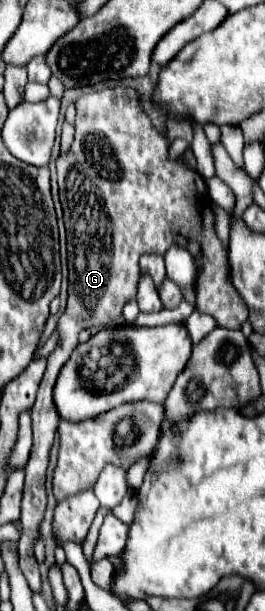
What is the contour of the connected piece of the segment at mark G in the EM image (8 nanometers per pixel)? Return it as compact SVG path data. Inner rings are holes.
M106 88L100 92L84 94L76 102L76 134L74 142L70 146L70 152L60 154L56 158L58 168L58 184L60 184L60 202L64 210L64 224L68 234L68 270L70 270L70 288L68 288L68 306L66 312L58 320L58 344L48 356L48 366L36 396L36 402L30 410L34 420L34 446L30 452L30 460L26 464L26 482L24 482L24 494L22 494L22 514L20 514L20 570L26 576L30 590L40 594L42 592L42 578L38 570L38 562L34 558L34 544L40 540L40 522L44 518L46 510L46 468L50 460L50 448L56 438L56 430L60 424L58 410L54 408L54 384L58 378L58 372L62 364L66 364L66 358L70 358L70 352L78 344L78 334L82 328L108 328L112 326L120 316L126 302L134 300L136 296L136 284L140 276L138 260L142 254L168 250L170 244L184 246L194 262L196 262L196 310L210 314L218 320L224 328L238 328L248 318L248 308L236 288L228 280L228 258L226 250L216 236L214 230L214 215L211 208L210 196L206 190L204 178L188 170L180 160L168 158L170 140L160 134L150 118L146 116L144 108L138 102L138 92L134 88Z

